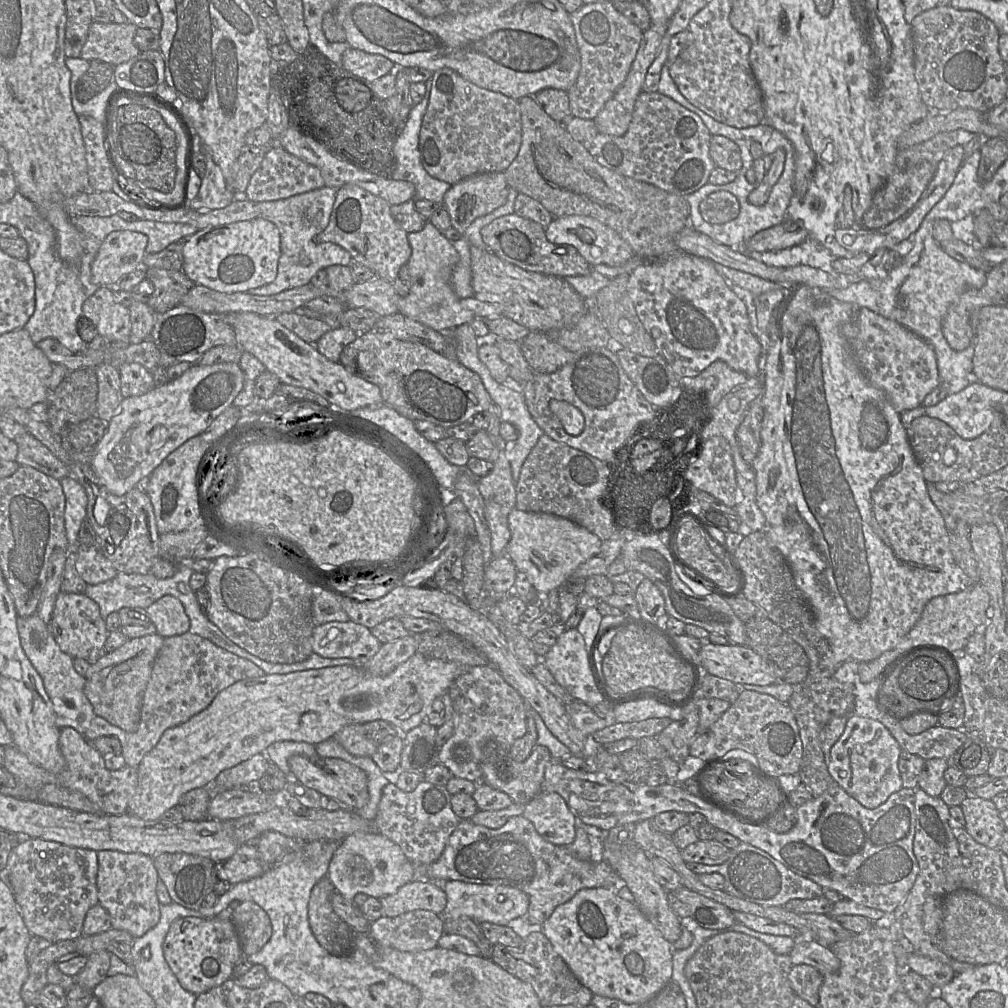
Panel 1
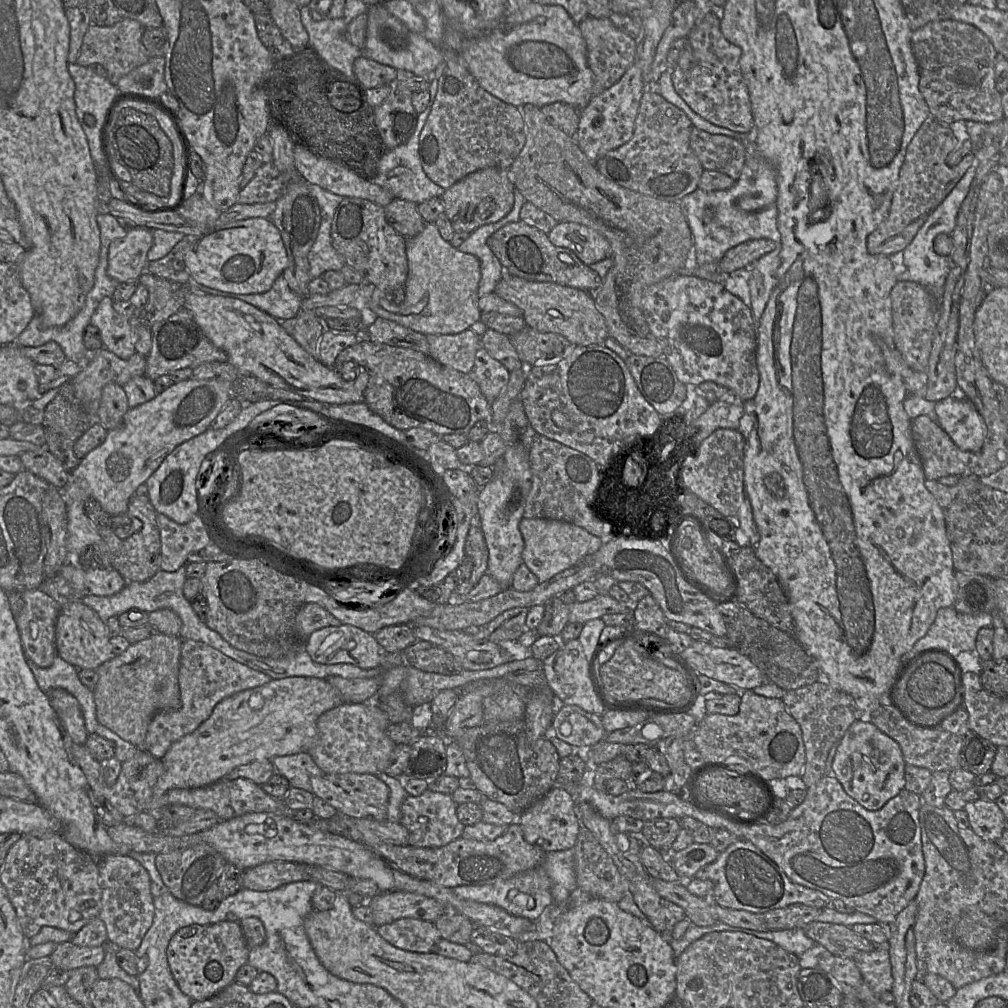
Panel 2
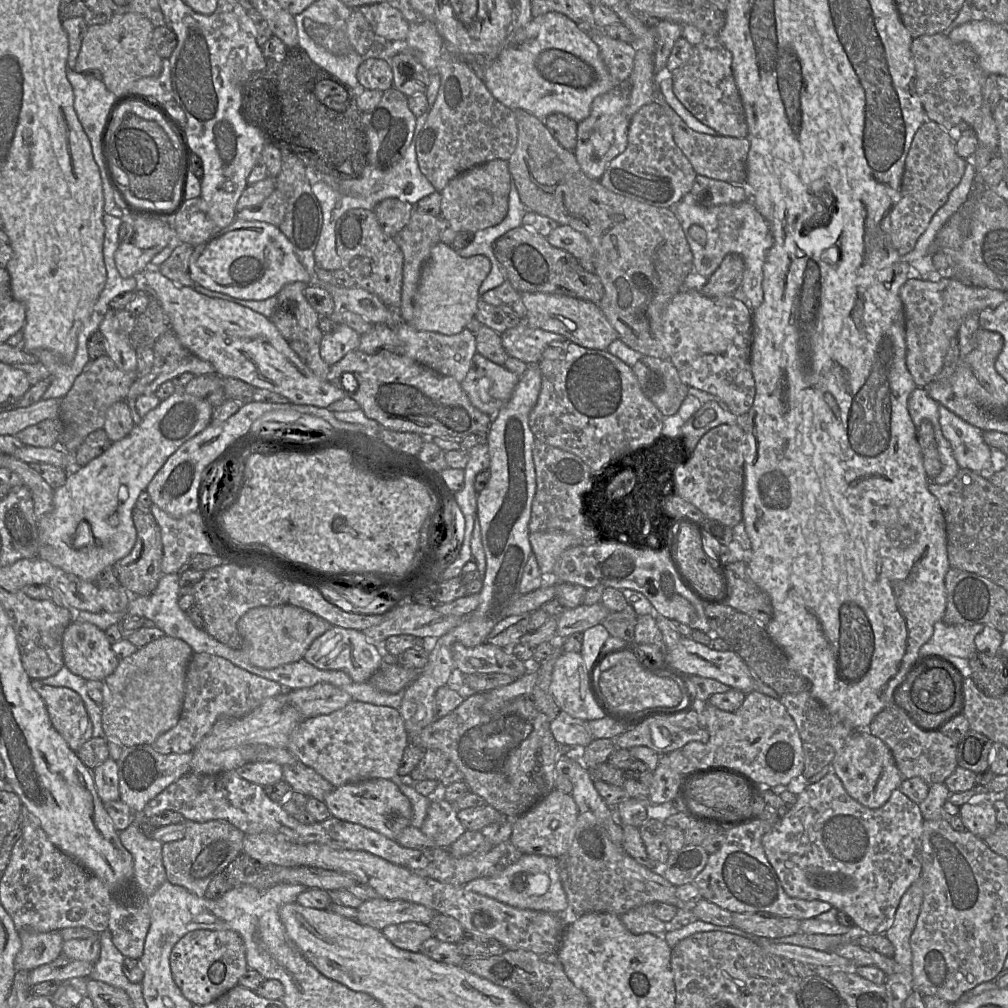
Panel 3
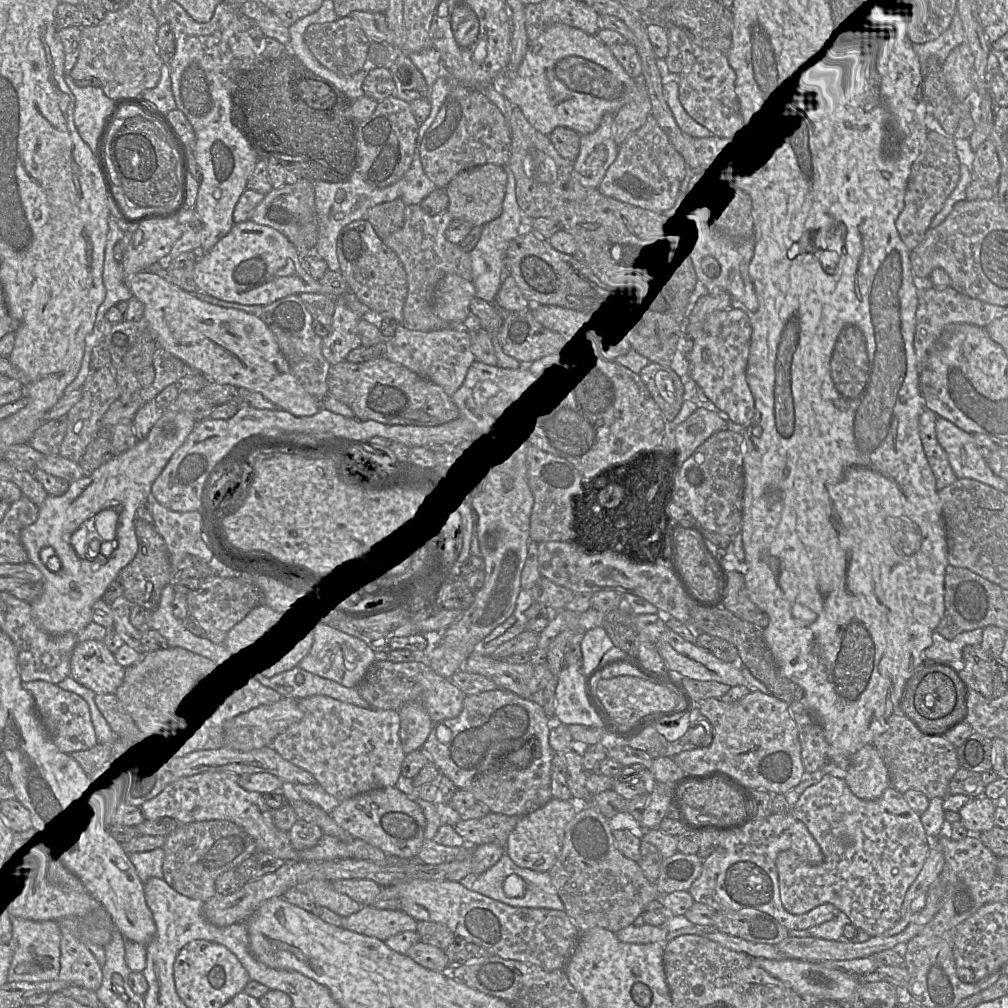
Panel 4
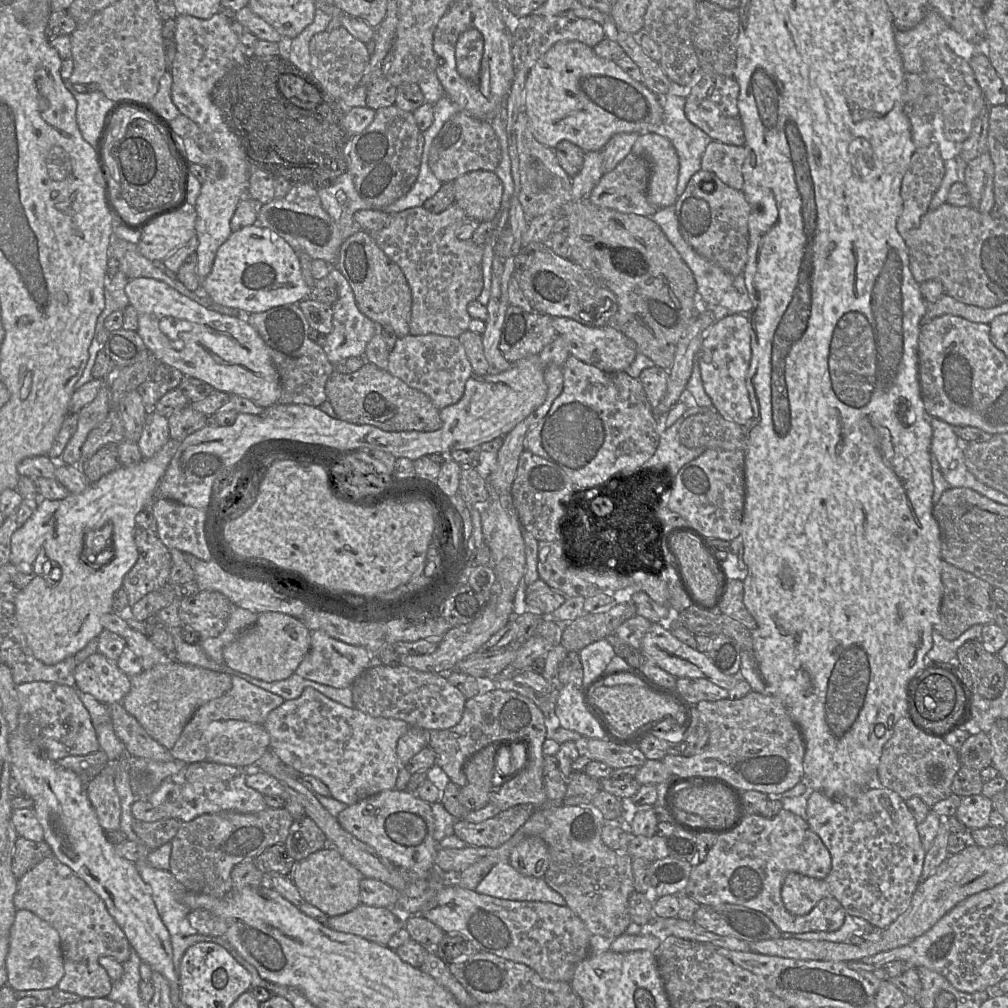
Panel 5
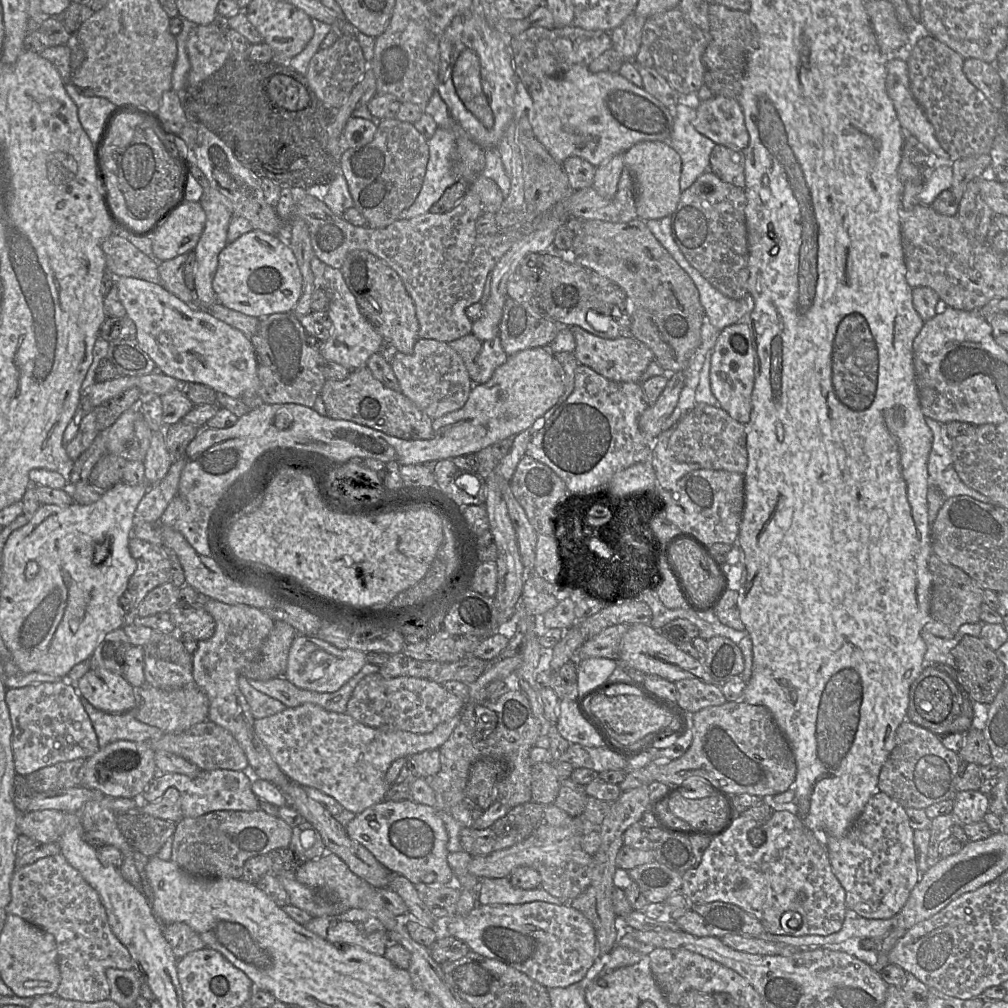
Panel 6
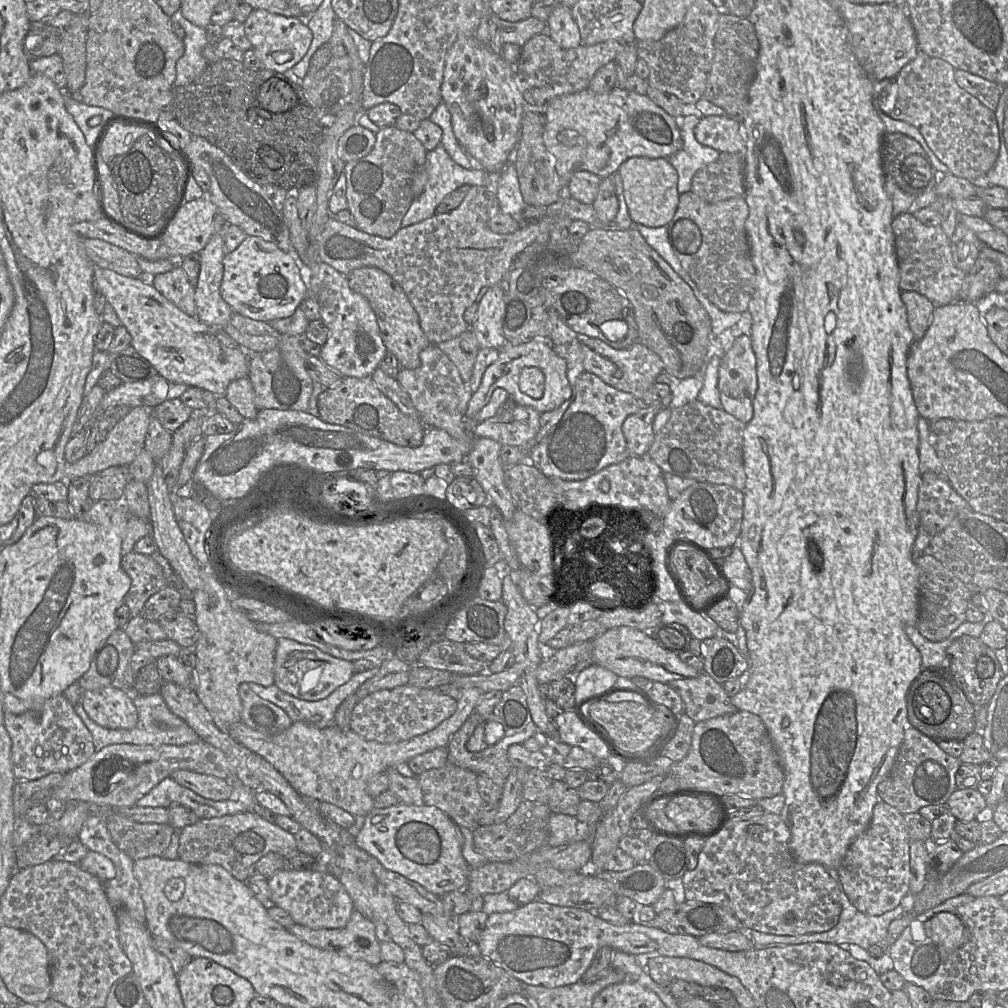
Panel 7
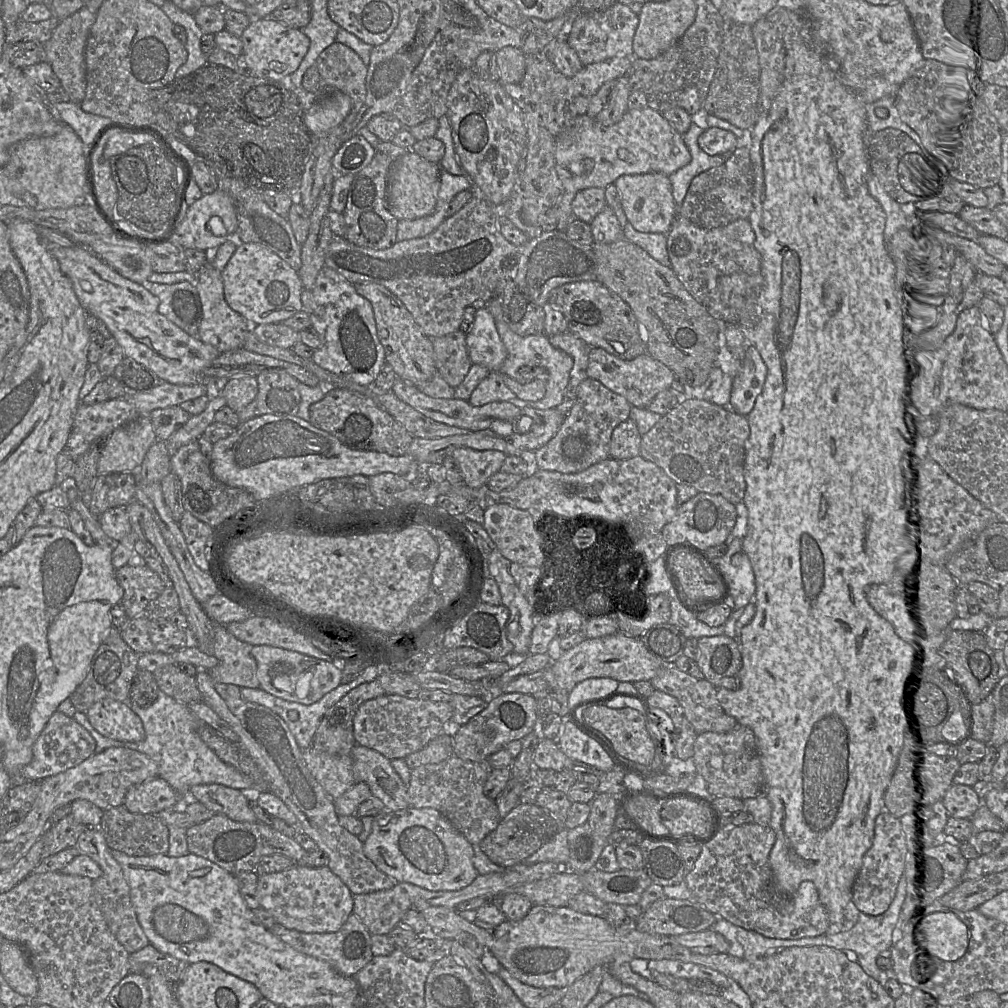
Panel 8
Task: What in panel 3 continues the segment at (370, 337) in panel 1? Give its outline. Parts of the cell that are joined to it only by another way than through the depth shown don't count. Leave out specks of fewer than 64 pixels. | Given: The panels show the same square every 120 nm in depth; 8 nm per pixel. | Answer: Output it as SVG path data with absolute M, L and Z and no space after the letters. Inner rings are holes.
M355 349L330 366L327 380L341 388L341 376L345 372L353 373L358 381L357 390L347 395L359 404L368 418L387 429L458 442L472 433L488 433L492 417L472 405L460 382L406 355L390 351L366 354Z

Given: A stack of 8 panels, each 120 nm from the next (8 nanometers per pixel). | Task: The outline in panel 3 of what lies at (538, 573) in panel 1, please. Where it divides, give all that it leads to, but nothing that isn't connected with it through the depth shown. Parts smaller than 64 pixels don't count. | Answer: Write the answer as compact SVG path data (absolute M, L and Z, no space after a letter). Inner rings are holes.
M562 531L530 533L529 542L539 569L546 577L552 577L554 565L566 549L581 545L579 538Z

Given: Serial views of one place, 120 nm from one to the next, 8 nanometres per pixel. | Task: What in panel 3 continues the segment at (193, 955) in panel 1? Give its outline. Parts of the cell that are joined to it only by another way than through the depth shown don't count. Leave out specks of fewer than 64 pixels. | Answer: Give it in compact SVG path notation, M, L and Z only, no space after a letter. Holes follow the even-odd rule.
M198 929L185 934L170 953L172 977L183 996L193 1005L206 1005L239 984L239 979L248 969L245 945L241 936L232 930Z

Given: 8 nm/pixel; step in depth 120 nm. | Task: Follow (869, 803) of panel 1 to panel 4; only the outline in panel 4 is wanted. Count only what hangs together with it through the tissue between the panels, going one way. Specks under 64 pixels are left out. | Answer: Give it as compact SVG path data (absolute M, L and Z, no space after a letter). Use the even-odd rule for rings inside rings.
M873 744L850 757L843 779L856 797L867 801L880 798L891 786L887 767Z

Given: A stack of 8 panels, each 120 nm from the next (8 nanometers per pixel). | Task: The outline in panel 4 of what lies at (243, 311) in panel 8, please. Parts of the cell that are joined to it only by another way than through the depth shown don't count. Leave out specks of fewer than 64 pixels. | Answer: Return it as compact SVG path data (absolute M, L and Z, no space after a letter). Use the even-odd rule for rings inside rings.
M251 220L234 223L226 236L220 239L209 252L200 255L194 267L194 281L202 292L220 300L245 305L265 306L292 294L323 294L321 283L301 266L301 257L293 244L276 229Z

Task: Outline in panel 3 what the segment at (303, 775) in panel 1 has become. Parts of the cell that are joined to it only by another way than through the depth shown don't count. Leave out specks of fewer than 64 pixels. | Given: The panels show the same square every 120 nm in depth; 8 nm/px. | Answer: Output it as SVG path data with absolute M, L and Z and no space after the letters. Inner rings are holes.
M370 779L334 787L324 802L331 817L359 824L391 840L395 840L404 828L411 826L411 803L392 780Z

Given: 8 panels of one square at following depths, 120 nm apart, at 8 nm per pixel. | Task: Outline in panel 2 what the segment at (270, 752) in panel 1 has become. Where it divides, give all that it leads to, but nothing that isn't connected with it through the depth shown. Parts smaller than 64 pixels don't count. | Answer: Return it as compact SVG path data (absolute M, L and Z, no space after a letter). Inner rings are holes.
M307 751L287 756L276 756L271 761L276 772L288 780L290 787L311 793L311 777L320 777L325 774Z

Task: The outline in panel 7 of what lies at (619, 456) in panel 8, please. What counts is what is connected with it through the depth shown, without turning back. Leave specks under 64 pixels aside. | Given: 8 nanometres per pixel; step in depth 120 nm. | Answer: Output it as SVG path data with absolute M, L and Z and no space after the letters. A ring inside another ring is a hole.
M661 403L644 406L626 418L622 425L622 432L631 456L647 456L655 438L653 421L657 413L663 408L665 407Z

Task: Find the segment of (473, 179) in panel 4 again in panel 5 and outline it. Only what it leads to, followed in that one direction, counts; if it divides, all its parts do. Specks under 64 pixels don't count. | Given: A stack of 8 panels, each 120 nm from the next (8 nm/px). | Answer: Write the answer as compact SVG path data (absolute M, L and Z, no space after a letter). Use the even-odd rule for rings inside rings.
M472 171L455 179L453 184L454 203L463 209L466 217L476 219L479 222L487 222L498 215L502 202L503 183L494 171Z

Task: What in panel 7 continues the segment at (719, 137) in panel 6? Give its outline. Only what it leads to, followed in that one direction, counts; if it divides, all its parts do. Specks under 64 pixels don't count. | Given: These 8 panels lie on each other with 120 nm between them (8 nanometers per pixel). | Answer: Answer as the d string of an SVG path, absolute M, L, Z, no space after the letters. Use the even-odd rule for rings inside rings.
M729 115L703 116L694 134L699 143L722 153L744 153L741 123Z

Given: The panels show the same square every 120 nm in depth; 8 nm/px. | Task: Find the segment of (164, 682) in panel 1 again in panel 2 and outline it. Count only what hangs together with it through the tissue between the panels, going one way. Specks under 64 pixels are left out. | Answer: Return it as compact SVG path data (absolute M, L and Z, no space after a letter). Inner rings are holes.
M183 640L178 674L181 707L162 710L154 715L148 726L143 748L123 740L99 723L95 734L114 743L114 757L120 762L132 758L138 750L147 750L153 757L161 759L174 742L194 732L206 721L220 701L240 691L263 686L271 680L267 674L254 670L201 641Z

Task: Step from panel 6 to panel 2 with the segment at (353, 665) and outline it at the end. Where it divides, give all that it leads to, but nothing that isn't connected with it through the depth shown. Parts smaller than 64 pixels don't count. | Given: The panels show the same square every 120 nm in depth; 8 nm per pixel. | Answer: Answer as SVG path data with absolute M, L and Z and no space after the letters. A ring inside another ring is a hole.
M347 624L314 631L304 641L304 649L317 663L346 663L365 670L377 667L385 652L374 634Z

